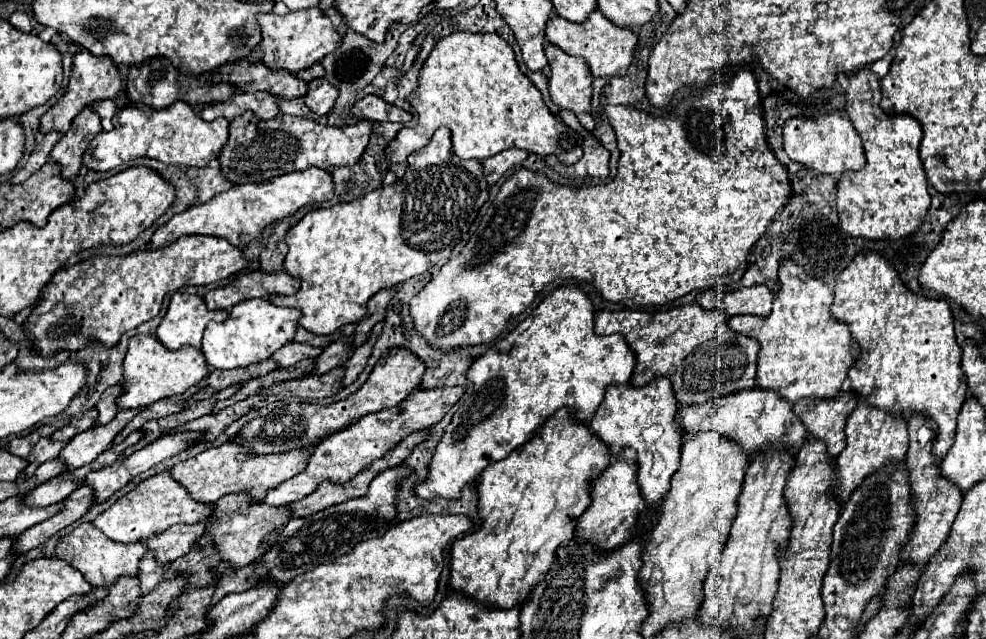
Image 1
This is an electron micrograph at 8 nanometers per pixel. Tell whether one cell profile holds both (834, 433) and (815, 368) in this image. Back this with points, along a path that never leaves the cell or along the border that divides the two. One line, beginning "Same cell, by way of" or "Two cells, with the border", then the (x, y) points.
Two cells, with the border (793, 404), (795, 404), (798, 400), (803, 400), (804, 398), (827, 398), (837, 396), (837, 393), (839, 393), (839, 391), (846, 384)

